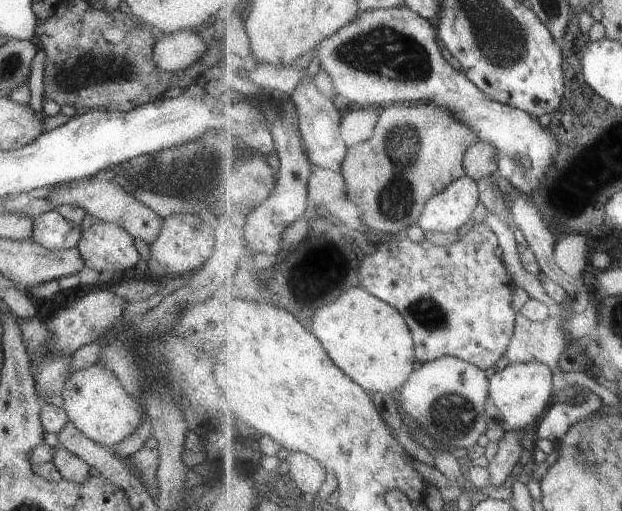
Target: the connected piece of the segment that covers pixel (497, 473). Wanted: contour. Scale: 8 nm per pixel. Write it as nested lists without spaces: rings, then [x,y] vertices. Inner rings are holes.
[[[509,430],[503,434],[503,437],[497,442],[498,452],[493,460],[486,464],[489,473],[492,475],[492,485],[501,487],[509,475],[516,472],[519,466],[519,460],[522,458],[523,439],[525,435],[534,435],[534,430]]]

